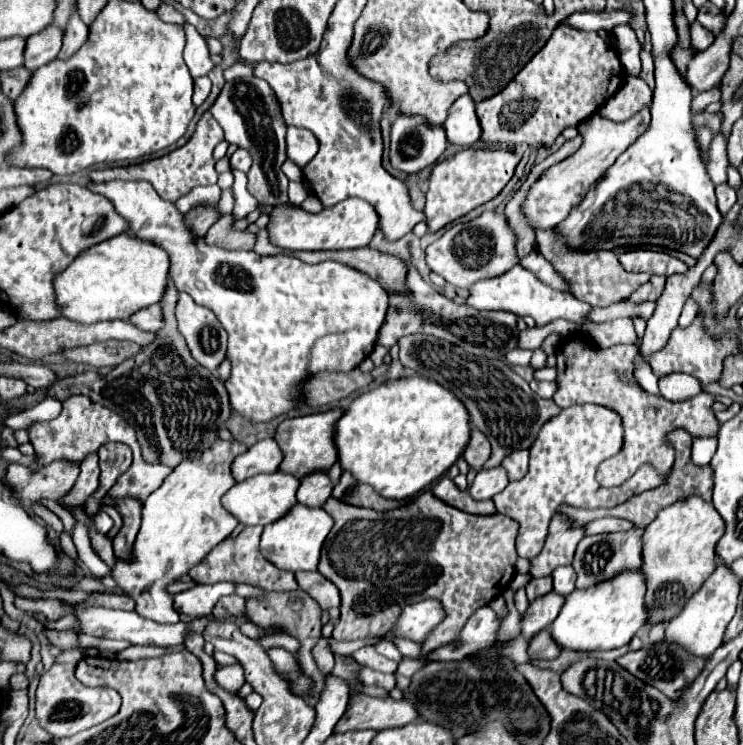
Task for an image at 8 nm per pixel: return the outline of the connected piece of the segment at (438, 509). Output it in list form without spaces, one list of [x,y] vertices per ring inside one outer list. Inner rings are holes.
[[[423,490],[421,494],[417,494],[409,504],[401,508],[393,508],[383,514],[343,504],[333,496],[323,504],[323,510],[335,520],[335,526],[325,540],[321,560],[319,560],[319,572],[329,580],[333,580],[343,600],[341,618],[333,630],[335,640],[367,640],[377,634],[389,632],[403,604],[411,604],[411,602],[395,602],[395,598],[409,598],[415,602],[415,600],[433,596],[445,604],[447,618],[429,634],[429,638],[423,642],[423,650],[425,652],[437,650],[449,644],[451,640],[455,640],[463,630],[465,622],[473,616],[473,612],[479,606],[489,604],[495,596],[499,596],[515,576],[515,562],[519,558],[515,548],[515,538],[519,532],[519,524],[499,512],[487,514],[487,516],[467,514],[435,498],[429,490]],[[407,548],[429,548],[429,552],[417,558],[415,554],[407,554],[409,552]],[[395,564],[399,566],[399,572],[401,568],[405,568],[399,580],[407,578],[399,586],[395,584]]]

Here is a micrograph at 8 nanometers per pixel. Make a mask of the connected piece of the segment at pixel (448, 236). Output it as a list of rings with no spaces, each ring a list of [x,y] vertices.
[[[483,212],[479,218],[471,222],[455,222],[453,226],[449,226],[445,234],[425,250],[427,266],[435,274],[443,276],[449,284],[459,288],[469,288],[473,282],[501,276],[503,272],[507,272],[517,264],[513,242],[515,242],[515,236],[507,228],[505,216],[495,212]]]

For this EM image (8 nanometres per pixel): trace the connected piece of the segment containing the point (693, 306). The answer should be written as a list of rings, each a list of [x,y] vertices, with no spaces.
[[[687,298],[683,310],[681,312],[681,315],[679,317],[679,327],[685,328],[689,326],[692,321],[695,319],[696,314],[698,311],[698,305],[697,303],[691,298]]]

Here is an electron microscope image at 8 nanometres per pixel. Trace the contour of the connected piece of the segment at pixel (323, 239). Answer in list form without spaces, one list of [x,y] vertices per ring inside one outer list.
[[[347,198],[333,208],[323,208],[319,214],[309,214],[301,206],[281,204],[273,210],[265,210],[259,206],[261,214],[269,216],[267,232],[271,244],[283,250],[347,250],[347,248],[363,248],[369,244],[373,232],[377,230],[377,212],[373,206],[361,198]]]

